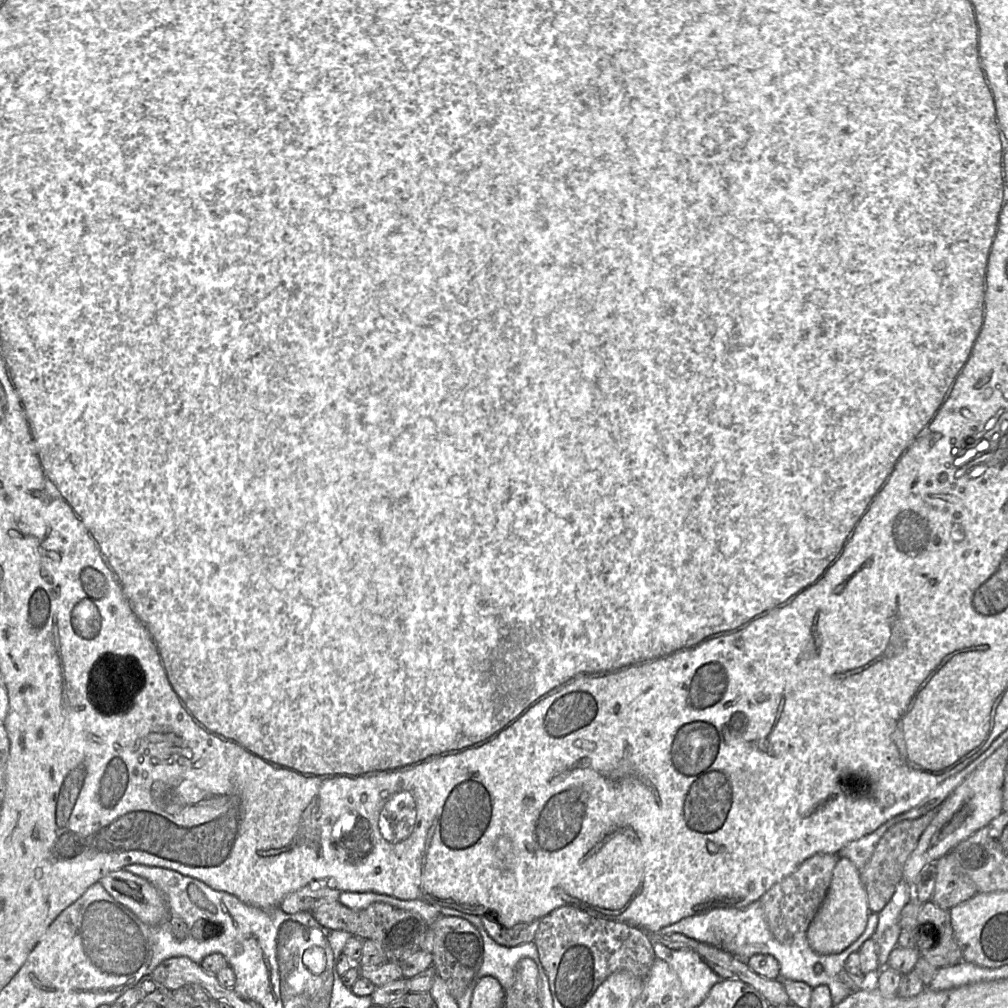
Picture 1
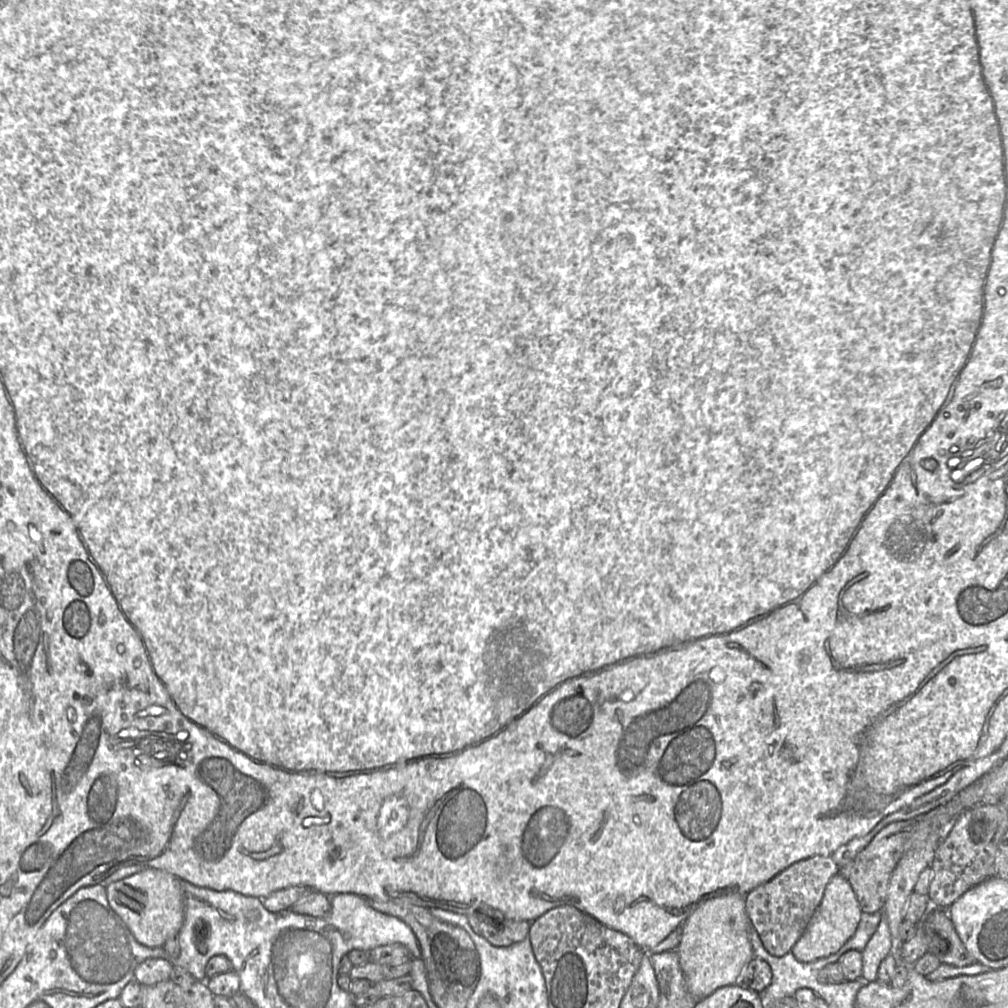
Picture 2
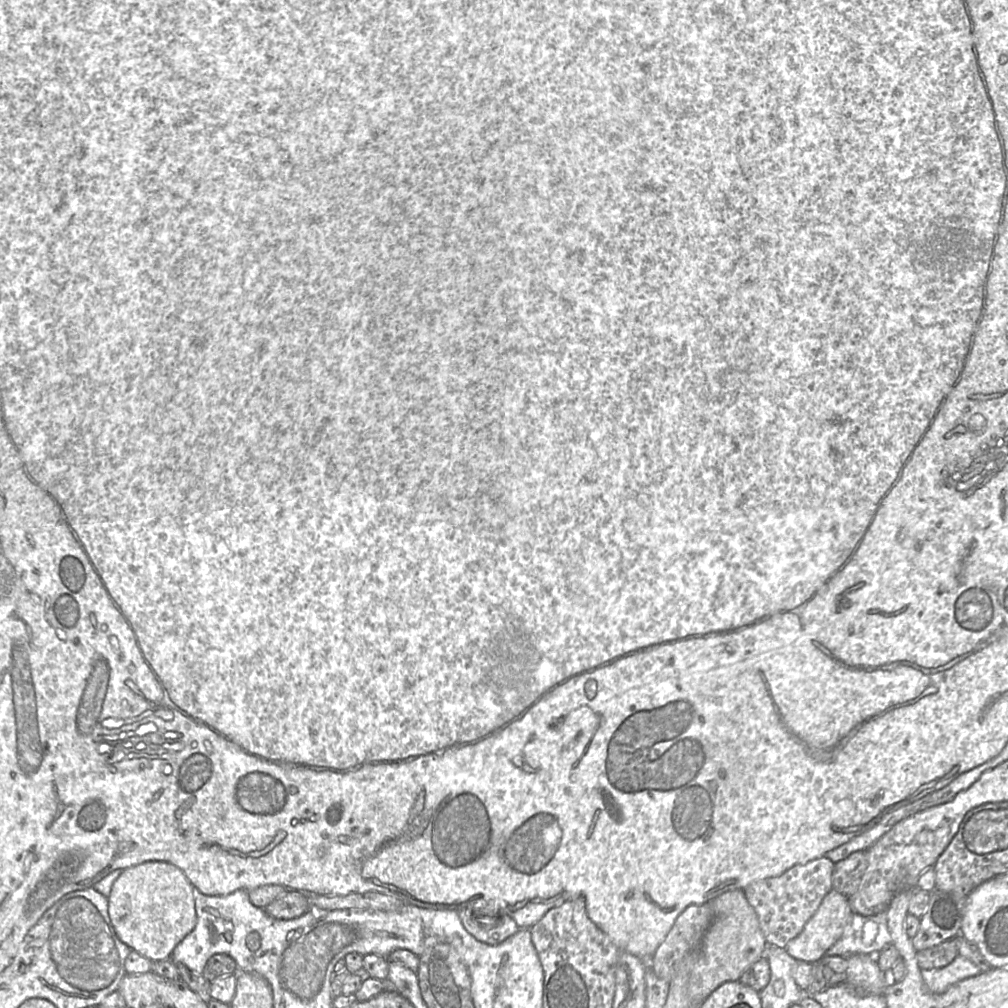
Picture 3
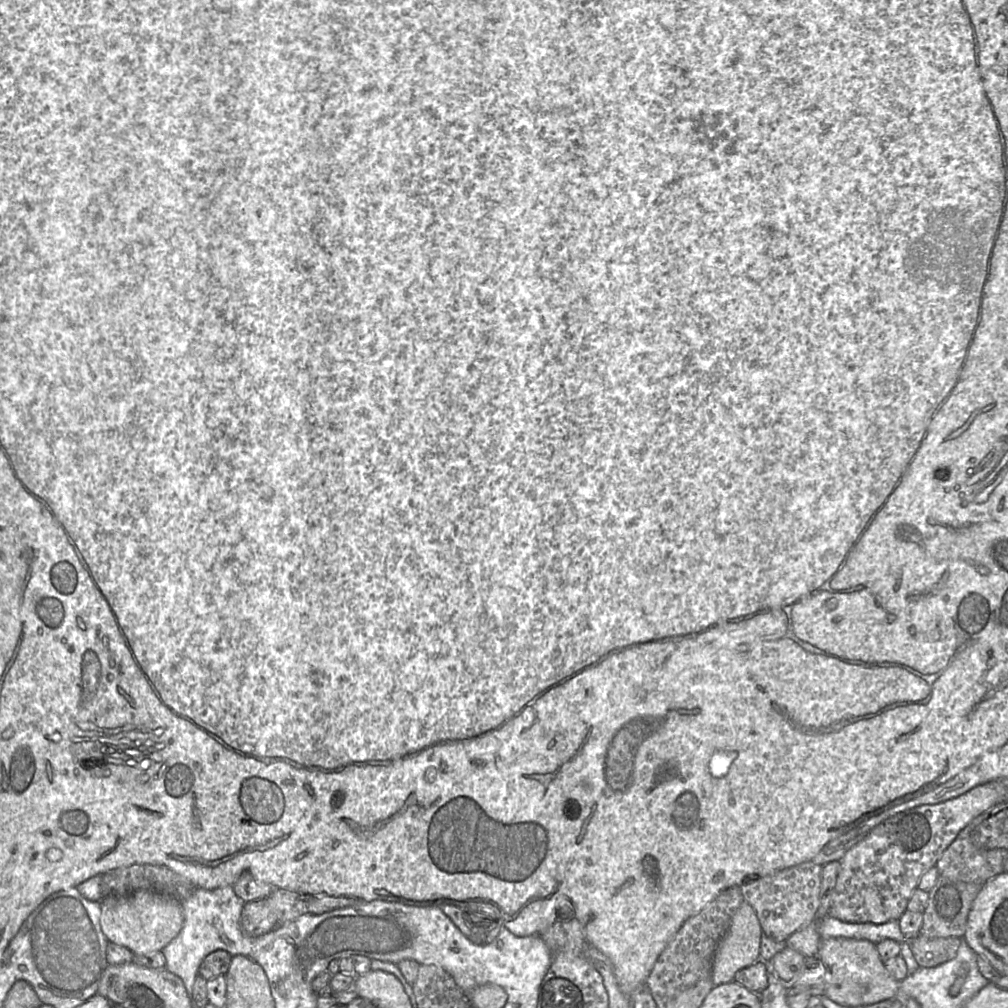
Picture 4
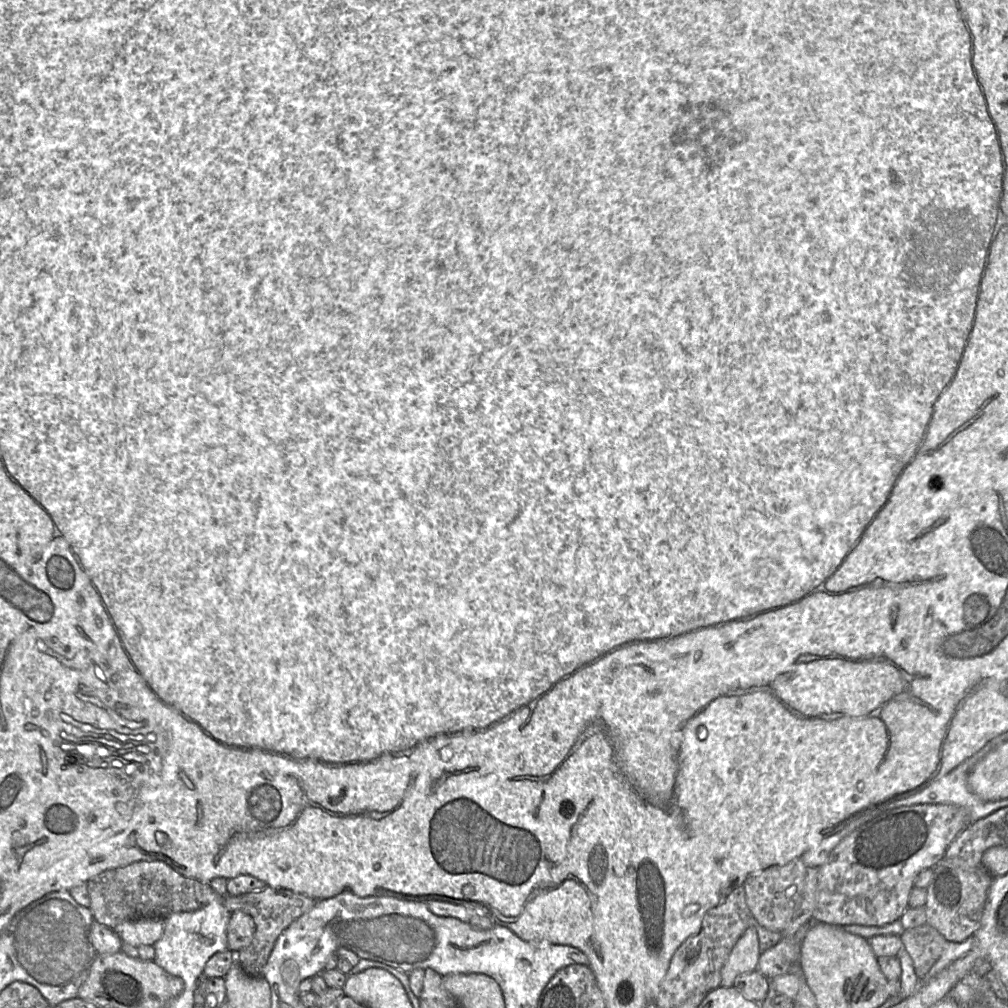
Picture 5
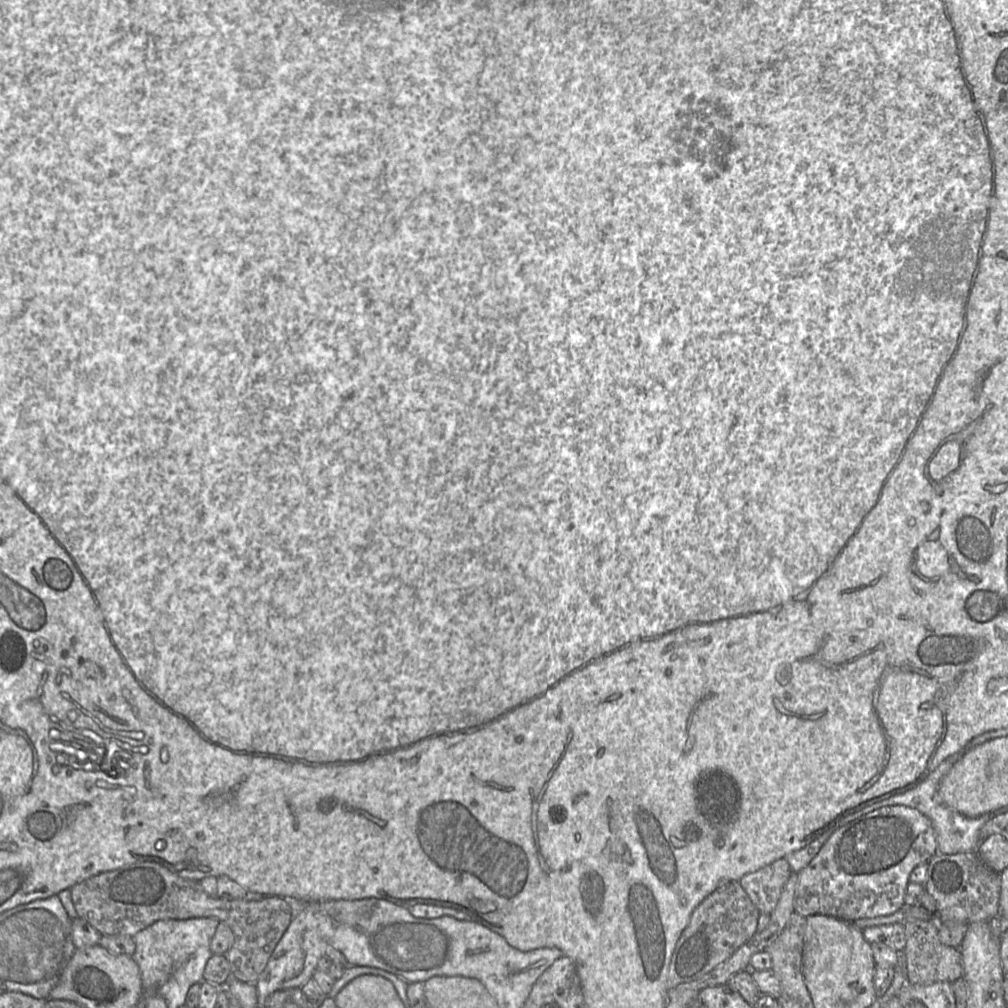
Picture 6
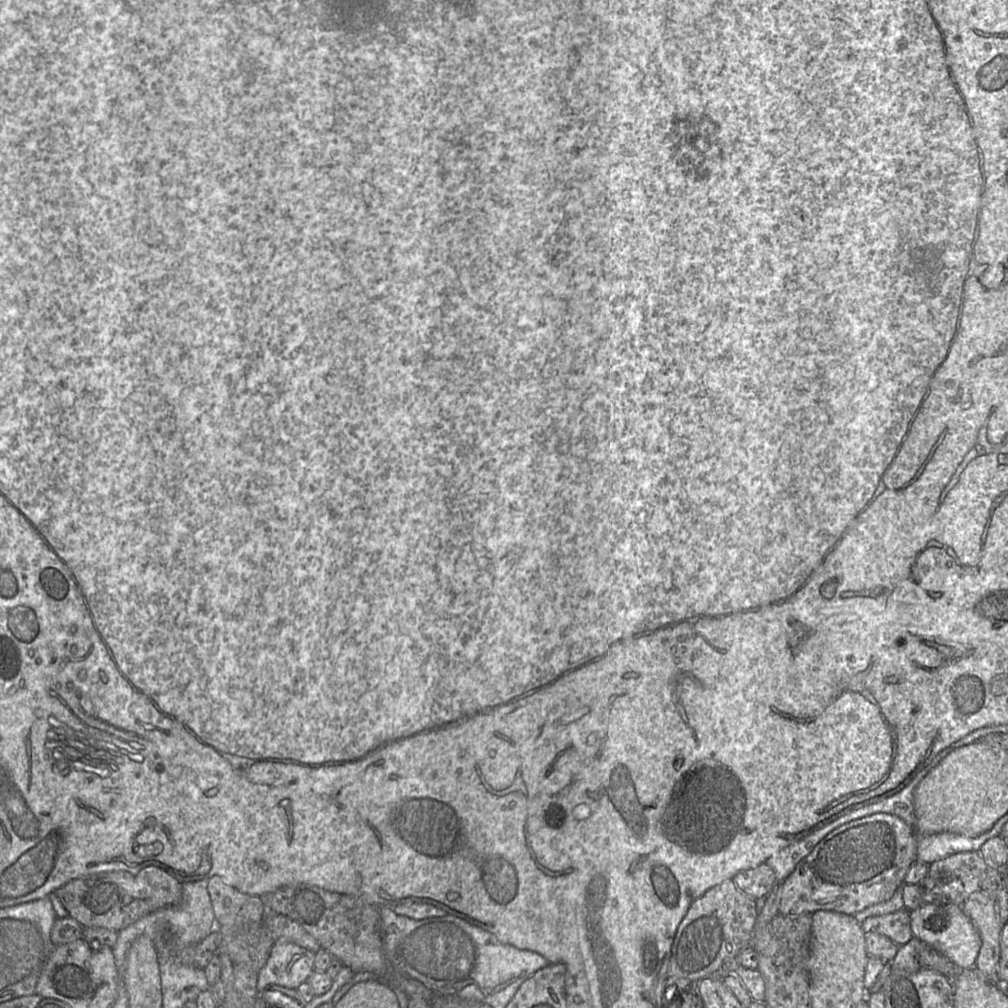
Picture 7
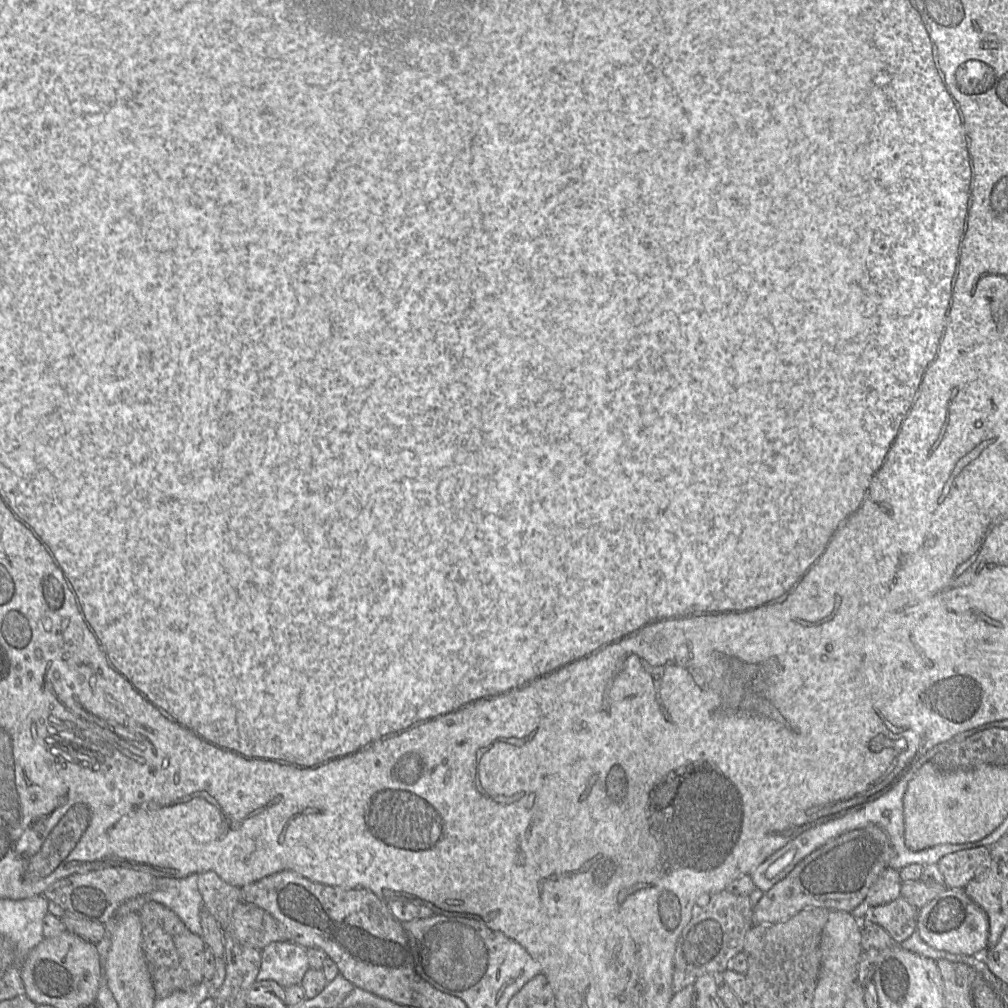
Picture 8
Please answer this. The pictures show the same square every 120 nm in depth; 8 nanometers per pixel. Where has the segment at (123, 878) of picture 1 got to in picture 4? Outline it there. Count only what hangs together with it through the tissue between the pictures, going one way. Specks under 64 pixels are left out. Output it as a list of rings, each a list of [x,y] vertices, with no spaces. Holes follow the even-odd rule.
[[[153,891],[105,896],[100,904],[100,926],[108,941],[125,946],[135,955],[161,951],[179,934],[184,922],[181,902]]]

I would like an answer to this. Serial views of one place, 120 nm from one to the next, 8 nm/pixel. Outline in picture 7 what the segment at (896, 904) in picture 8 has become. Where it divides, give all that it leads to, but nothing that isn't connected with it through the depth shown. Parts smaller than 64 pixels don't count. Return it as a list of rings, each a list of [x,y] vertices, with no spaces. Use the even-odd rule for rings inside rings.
[[[906,909],[891,914],[869,917],[861,924],[861,927],[865,934],[884,935],[899,946],[906,944],[914,937],[909,911]]]

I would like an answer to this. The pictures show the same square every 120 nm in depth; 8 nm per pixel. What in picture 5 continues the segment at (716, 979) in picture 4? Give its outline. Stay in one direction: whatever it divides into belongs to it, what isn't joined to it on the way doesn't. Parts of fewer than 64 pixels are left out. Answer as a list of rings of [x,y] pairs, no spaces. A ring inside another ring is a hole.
[[[756,924],[750,926],[733,947],[721,969],[722,987],[733,987],[734,980],[741,974],[757,970],[760,956]]]

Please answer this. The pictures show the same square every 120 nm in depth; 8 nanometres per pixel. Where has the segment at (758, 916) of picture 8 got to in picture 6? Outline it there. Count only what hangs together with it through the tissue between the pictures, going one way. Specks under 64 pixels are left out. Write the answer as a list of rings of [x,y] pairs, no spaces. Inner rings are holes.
[[[896,805],[882,807],[837,829],[818,854],[798,874],[794,912],[804,916],[826,915],[854,922],[862,918],[888,916],[904,906],[904,897],[912,870],[937,853],[932,823],[917,809]]]

